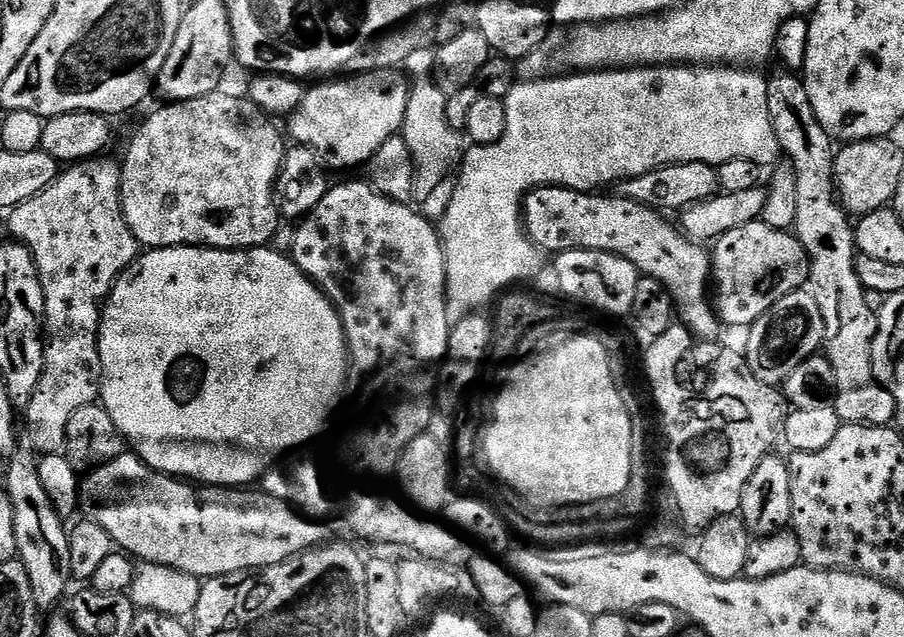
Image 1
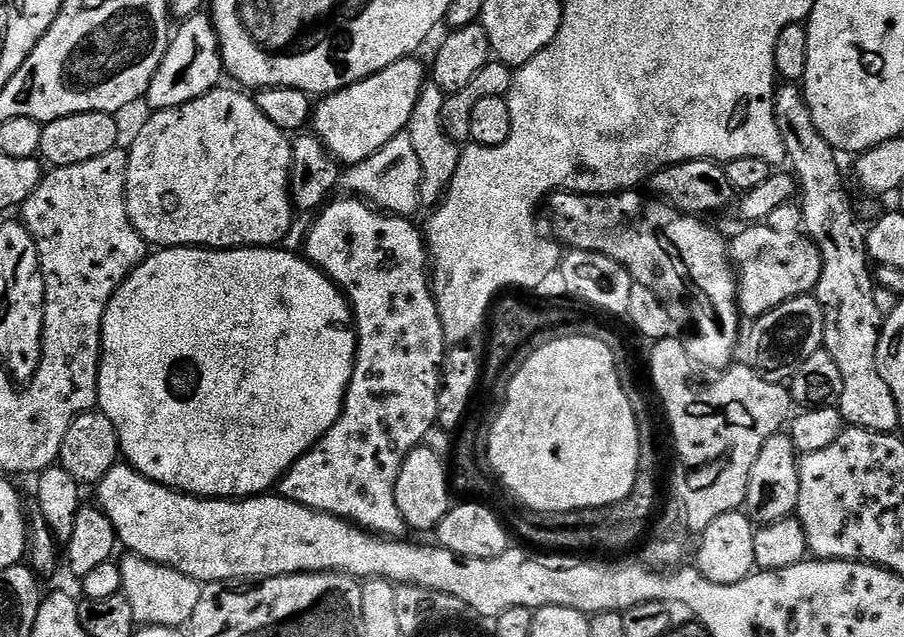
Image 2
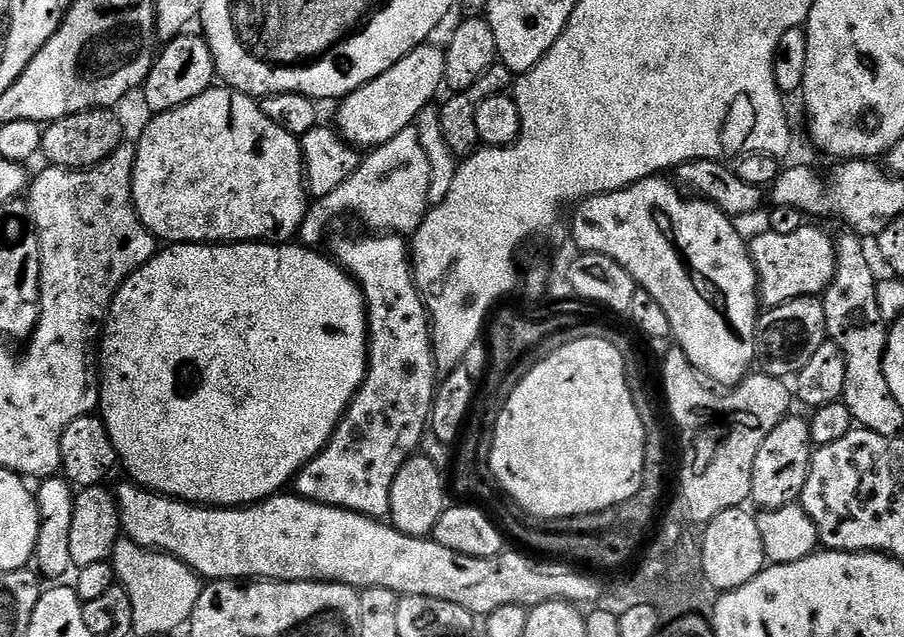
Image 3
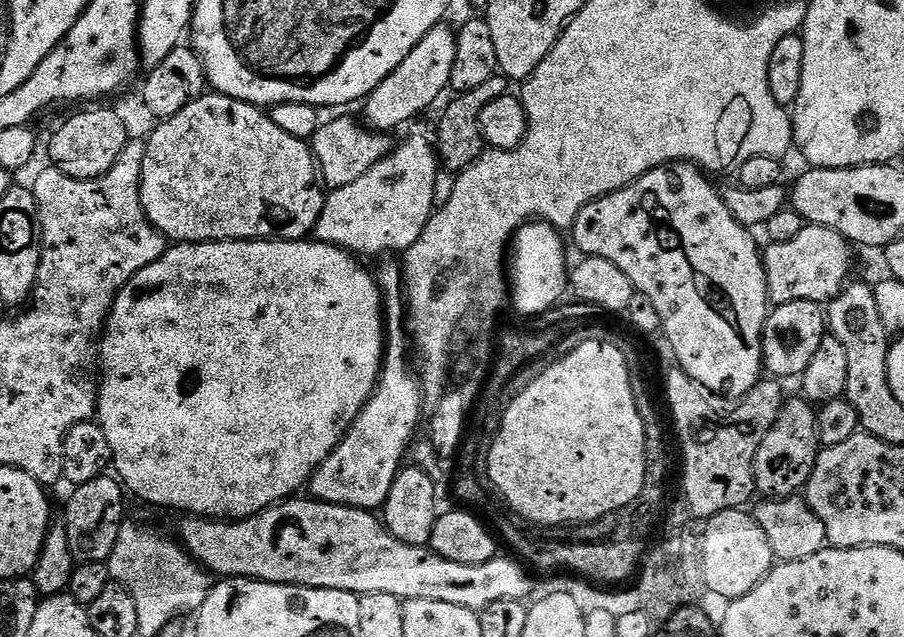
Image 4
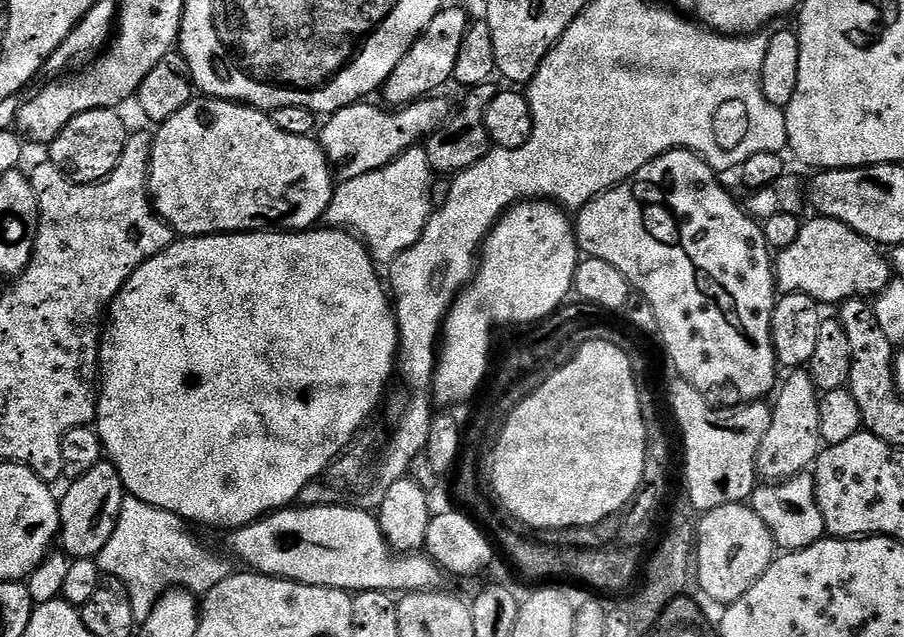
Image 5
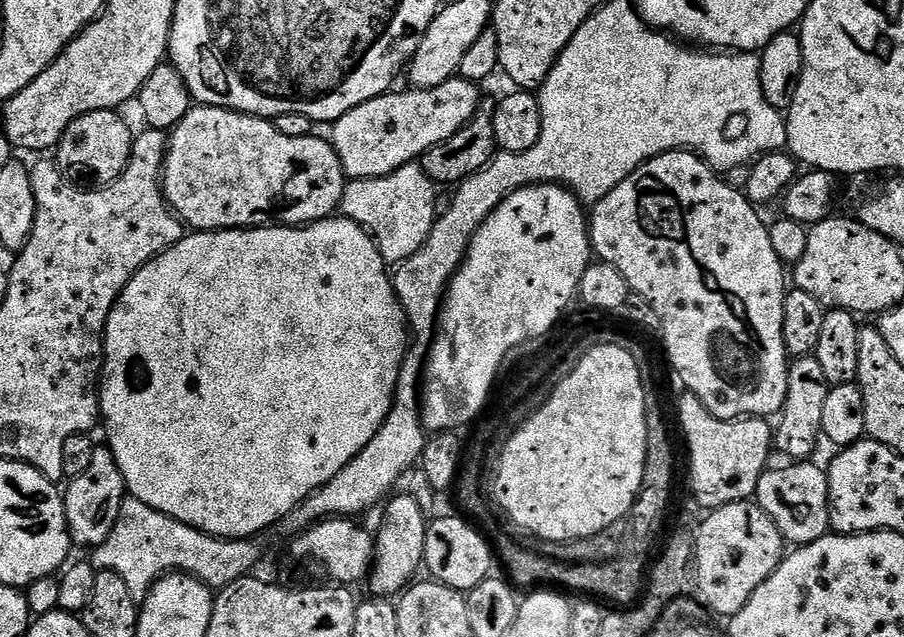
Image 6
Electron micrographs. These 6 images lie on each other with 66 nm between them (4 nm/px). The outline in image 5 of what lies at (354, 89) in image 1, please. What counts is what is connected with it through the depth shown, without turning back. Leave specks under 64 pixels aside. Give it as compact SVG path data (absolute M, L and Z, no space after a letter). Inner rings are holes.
M445 6L426 26L426 30L410 46L410 50L394 66L394 74L384 83L382 89L383 103L393 109L403 108L405 104L413 104L416 100L431 97L444 83L449 83L454 74L454 62L458 62L458 50L462 46L462 38L468 33L470 17L460 8Z

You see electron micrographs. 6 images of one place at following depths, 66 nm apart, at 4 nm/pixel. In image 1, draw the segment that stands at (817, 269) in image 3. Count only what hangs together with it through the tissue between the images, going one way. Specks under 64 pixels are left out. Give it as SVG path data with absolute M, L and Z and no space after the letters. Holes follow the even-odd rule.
M763 219L751 220L746 226L738 226L738 230L730 230L730 234L722 234L715 241L710 252L712 261L711 283L714 285L714 307L723 323L732 328L747 330L753 322L762 318L774 302L786 298L786 294L799 292L808 282L808 251L788 230L774 230L764 224Z

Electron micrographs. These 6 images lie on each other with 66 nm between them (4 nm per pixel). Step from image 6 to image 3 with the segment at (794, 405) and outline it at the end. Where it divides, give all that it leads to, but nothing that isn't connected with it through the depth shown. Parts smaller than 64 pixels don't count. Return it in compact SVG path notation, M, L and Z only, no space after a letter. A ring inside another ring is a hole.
M795 414L785 416L778 426L774 426L774 430L770 430L766 442L758 446L758 458L754 458L752 471L751 503L756 503L760 512L778 510L787 504L797 503L806 486L806 474L810 470L813 451L808 420Z

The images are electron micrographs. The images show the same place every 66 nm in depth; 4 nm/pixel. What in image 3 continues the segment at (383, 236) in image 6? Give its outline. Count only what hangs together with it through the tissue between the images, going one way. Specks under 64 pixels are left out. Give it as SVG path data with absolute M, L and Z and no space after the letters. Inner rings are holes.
M409 126L402 130L402 134L394 134L390 142L381 144L379 148L373 148L361 159L358 170L334 190L334 194L326 194L326 198L312 200L308 205L308 213L304 215L304 221L298 233L298 240L304 246L320 246L320 243L329 235L328 227L335 216L357 216L364 224L369 224L369 229L380 234L399 234L405 238L411 237L413 232L422 226L424 216L428 213L428 191L430 190L430 162L426 159L426 152L422 150L422 142L418 138L418 130L415 126Z

